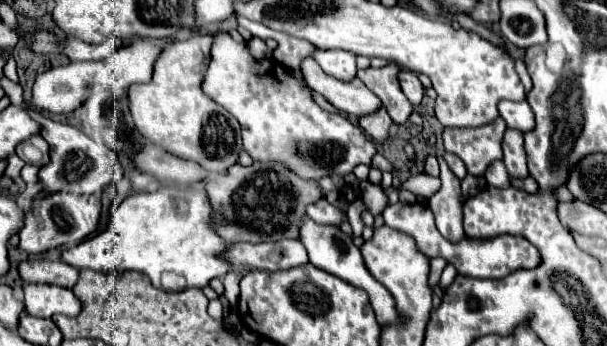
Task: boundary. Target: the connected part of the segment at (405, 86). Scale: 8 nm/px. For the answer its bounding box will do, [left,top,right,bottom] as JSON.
[397,69,423,105]

